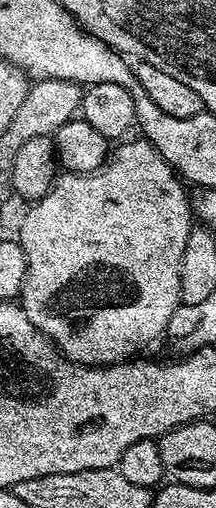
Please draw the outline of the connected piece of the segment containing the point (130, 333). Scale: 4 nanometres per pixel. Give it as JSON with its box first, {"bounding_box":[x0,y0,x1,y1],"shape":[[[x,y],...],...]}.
{"bounding_box":[17,139,193,365],"shape":[[[142,139],[124,140],[110,150],[109,156],[101,167],[92,173],[60,172],[51,184],[51,189],[30,206],[31,209],[23,217],[19,225],[17,240],[19,246],[25,251],[27,274],[23,290],[20,291],[17,301],[23,306],[25,315],[37,331],[41,331],[62,351],[65,357],[76,361],[78,365],[118,365],[120,361],[132,360],[150,341],[162,338],[165,334],[165,323],[169,323],[169,315],[181,304],[179,300],[179,287],[181,281],[181,255],[185,251],[185,239],[189,239],[193,228],[193,205],[187,201],[188,190],[179,174],[174,173],[161,159],[161,155],[147,141]]]}

